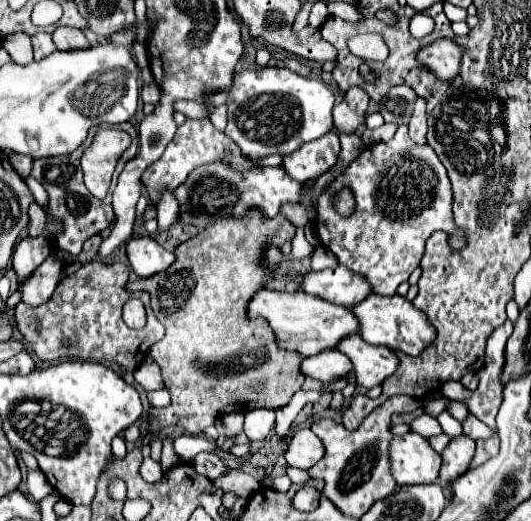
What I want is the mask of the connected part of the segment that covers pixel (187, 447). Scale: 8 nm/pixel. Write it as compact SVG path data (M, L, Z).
M220 428L220 436L213 442L199 436L183 435L174 439L173 446L181 459L191 461L200 452L213 452L223 445L225 440L224 429Z

